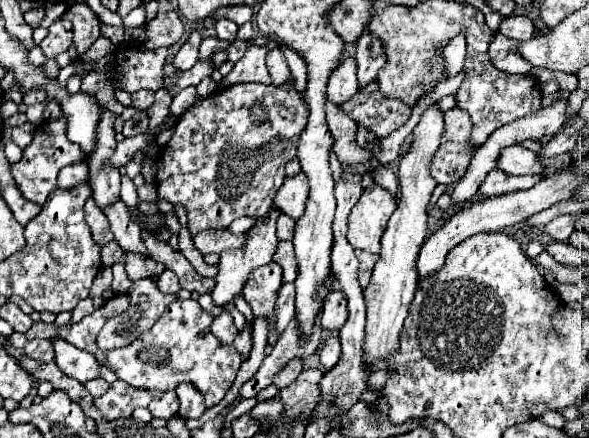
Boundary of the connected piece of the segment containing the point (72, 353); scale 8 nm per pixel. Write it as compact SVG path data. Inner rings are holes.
M50 339L50 341L56 351L56 365L68 377L78 379L80 383L98 377L98 361L94 359L94 355L74 347L72 343L66 343L66 339Z

